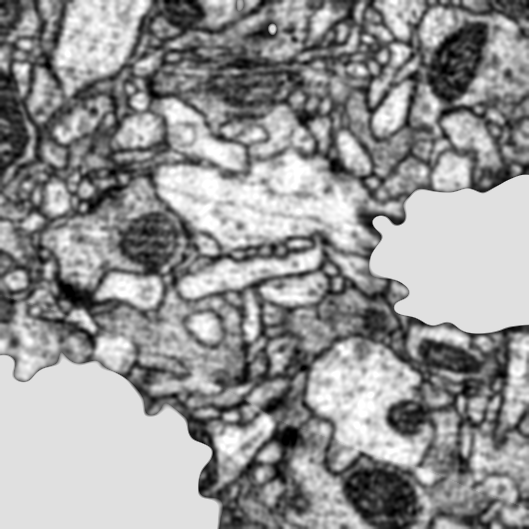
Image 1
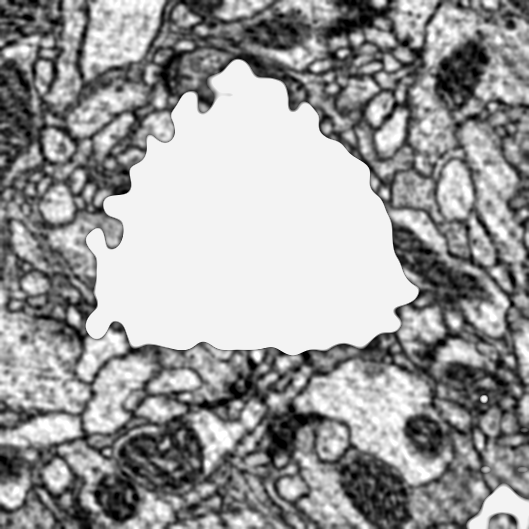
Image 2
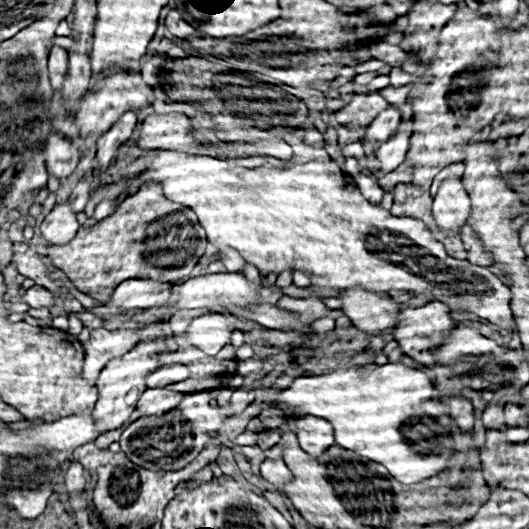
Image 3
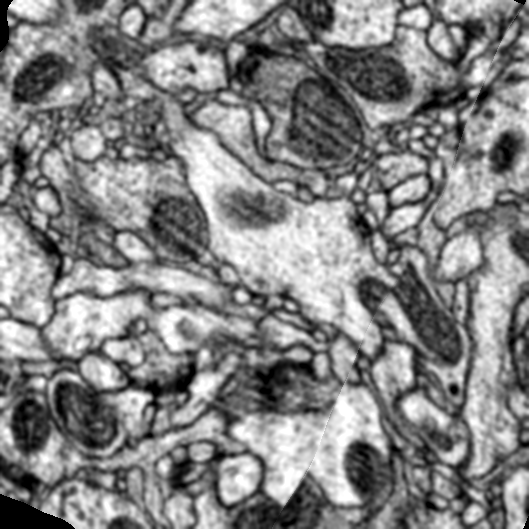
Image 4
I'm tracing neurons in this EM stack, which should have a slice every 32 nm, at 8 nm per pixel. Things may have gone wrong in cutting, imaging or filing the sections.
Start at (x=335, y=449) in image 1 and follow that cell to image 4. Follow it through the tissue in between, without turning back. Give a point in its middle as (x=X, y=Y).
(x=238, y=482)

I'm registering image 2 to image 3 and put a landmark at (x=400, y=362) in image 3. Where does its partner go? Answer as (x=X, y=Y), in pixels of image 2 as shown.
(x=404, y=365)

